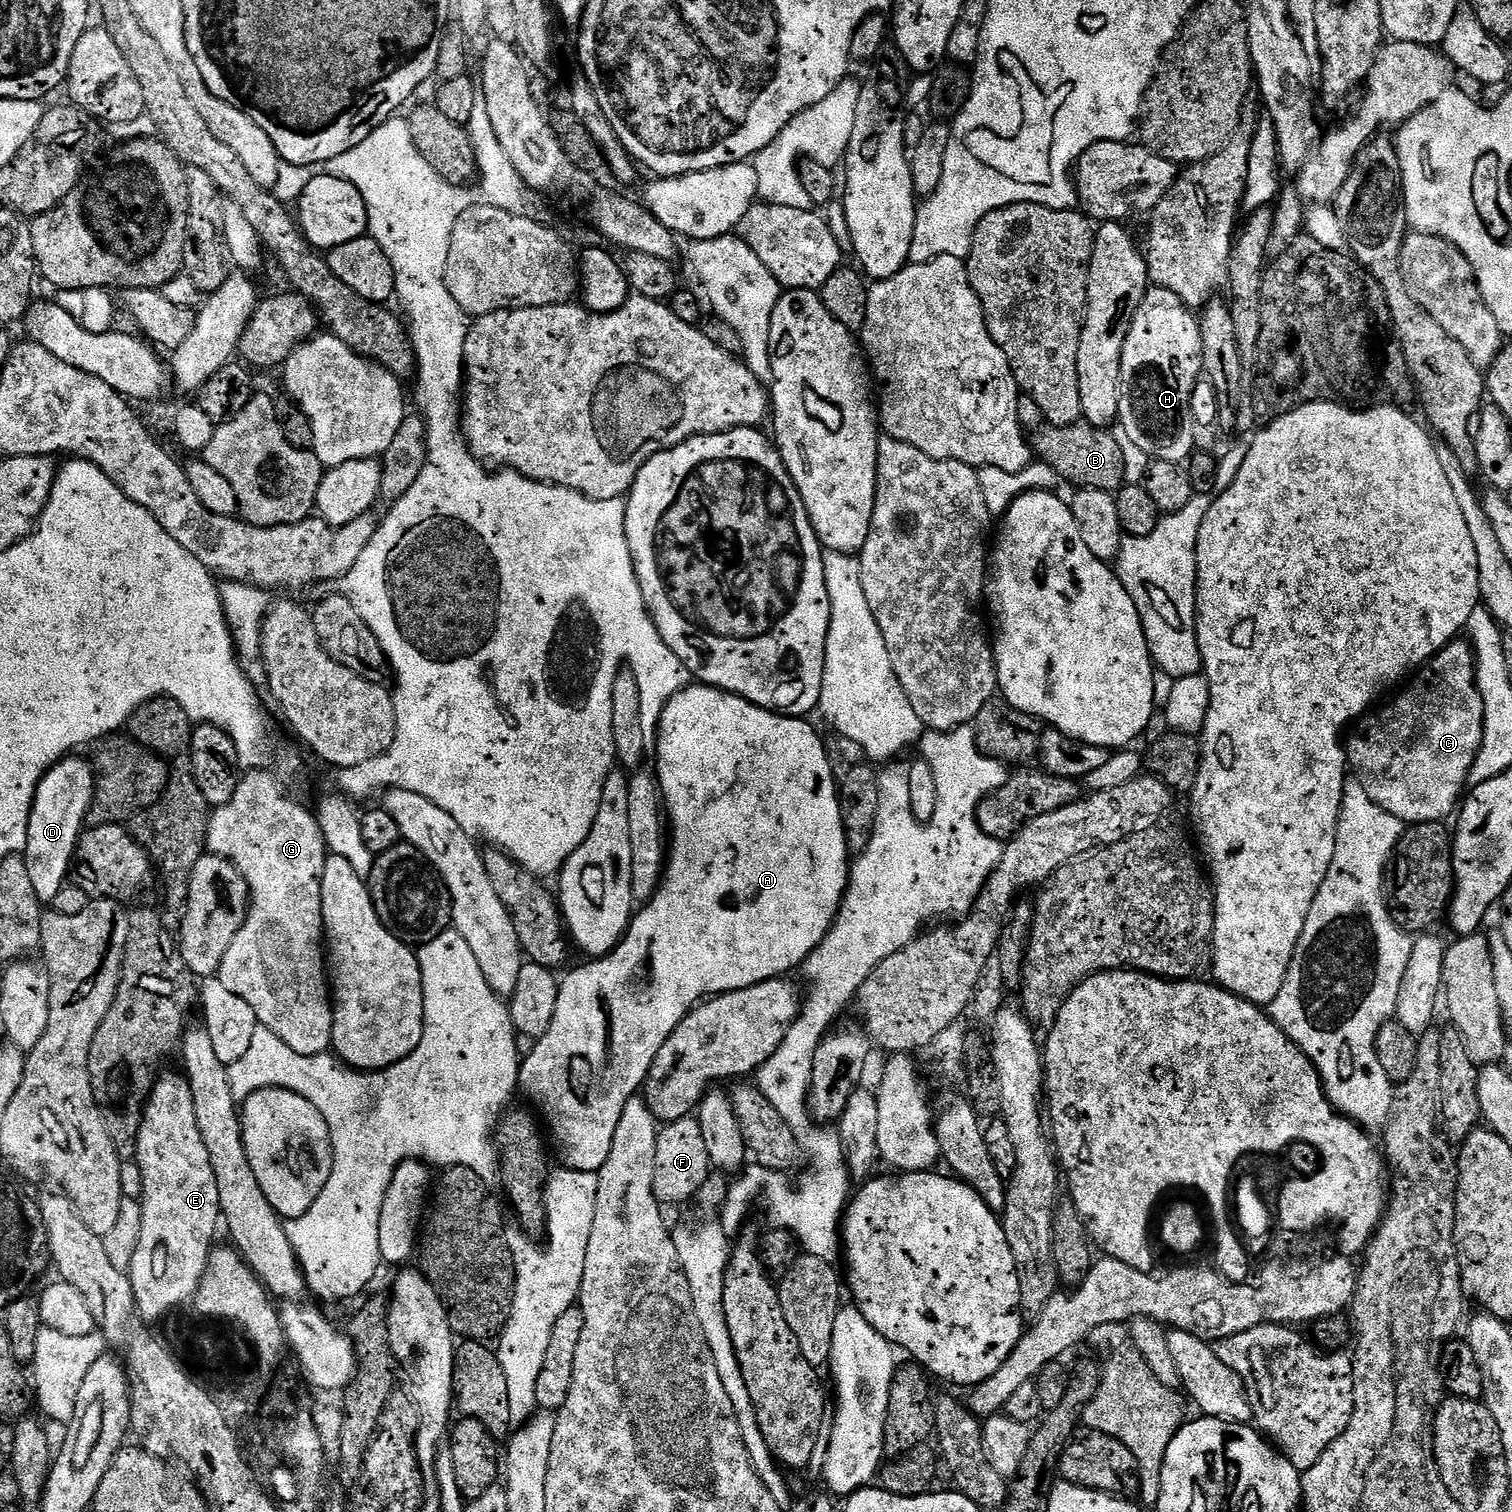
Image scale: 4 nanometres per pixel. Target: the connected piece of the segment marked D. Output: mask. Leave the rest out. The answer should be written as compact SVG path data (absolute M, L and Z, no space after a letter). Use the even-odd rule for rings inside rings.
M66 756L39 782L27 826L27 844L23 850L26 870L42 904L51 904L66 885L77 842L84 831L95 788L91 763L79 756Z

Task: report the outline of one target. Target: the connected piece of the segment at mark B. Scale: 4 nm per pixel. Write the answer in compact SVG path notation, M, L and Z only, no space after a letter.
M1021 395L1018 402L1018 422L1025 433L1030 434L1033 453L1043 463L1049 464L1061 481L1069 480L1077 489L1093 488L1117 493L1126 483L1126 458L1122 458L1122 446L1107 428L1095 428L1087 422L1070 426L1054 426L1045 420L1038 402Z

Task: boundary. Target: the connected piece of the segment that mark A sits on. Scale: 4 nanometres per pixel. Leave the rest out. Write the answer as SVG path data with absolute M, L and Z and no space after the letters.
M689 686L689 687L686 687L686 688L683 688L683 689L682 689L682 690L681 690L681 692L680 692L680 693L679 693L679 694L677 694L677 695L676 695L676 697L674 697L674 699L672 699L672 700L669 700L669 702L668 702L668 705L667 705L667 706L665 706L665 707L664 707L664 713L663 713L663 715L661 715L661 716L660 716L660 718L659 718L659 721L658 721L658 727L660 727L660 737L658 737L658 738L657 738L657 740L656 740L656 737L655 737L655 740L654 740L654 756L655 756L655 752L656 752L656 764L655 764L655 763L654 763L654 771L655 771L655 774L656 774L656 778L657 778L657 780L659 780L659 782L660 782L660 794L661 794L661 796L663 796L663 797L664 797L664 807L665 807L665 809L666 809L666 816L667 816L667 819L668 819L668 820L669 820L669 821L670 821L670 847L669 847L669 848L668 848L668 849L667 849L667 852L666 852L666 867L665 867L665 870L664 870L664 878L663 878L663 880L661 880L661 882L660 882L660 888L659 888L659 890L657 890L657 892L656 892L656 893L655 893L655 895L653 895L653 896L652 896L652 899L651 899L651 900L649 900L649 901L647 901L647 903L645 903L645 904L644 904L644 905L643 905L643 907L641 907L641 908L644 908L644 909L642 909L642 910L641 910L641 912L640 912L640 909L639 909L639 911L637 911L637 912L636 912L636 913L635 913L635 915L633 915L633 918L632 918L632 923L631 923L631 924L629 924L629 926L628 926L628 930L627 930L627 932L625 932L625 934L624 934L624 936L623 936L623 938L621 938L621 939L620 939L620 943L619 943L619 944L617 944L617 946L616 946L616 949L614 949L614 951L612 951L612 952L609 952L609 953L608 953L608 955L606 955L606 956L602 956L602 957L599 957L599 958L592 958L592 959L589 959L589 960L588 960L588 961L587 961L587 962L584 962L584 963L588 963L588 964L584 964L584 965L582 965L582 966L581 966L581 968L576 968L576 969L574 969L574 970L573 970L573 972L572 972L572 973L570 973L570 974L569 974L569 976L568 976L568 977L566 977L566 978L565 978L565 977L563 977L563 979L561 979L561 980L560 980L560 989L559 989L559 990L558 990L558 1006L557 1006L557 1008L556 1008L556 1009L555 1009L555 1010L554 1010L554 1022L550 1022L550 1030L546 1030L546 1034L542 1034L542 1038L541 1038L541 1039L540 1039L540 1040L537 1040L537 1041L535 1041L535 1043L533 1043L533 1044L532 1044L532 1045L531 1045L531 1047L532 1047L532 1053L530 1053L530 1054L529 1054L529 1056L528 1056L528 1053L527 1053L527 1055L525 1055L525 1056L524 1056L524 1057L523 1057L523 1060L522 1060L522 1063L521 1063L521 1065L520 1065L520 1082L519 1082L519 1087L520 1087L520 1088L521 1088L521 1089L522 1089L522 1092L525 1092L525 1094L526 1094L526 1095L528 1095L528 1096L529 1096L529 1098L530 1098L530 1099L532 1099L532 1100L536 1100L536 1104L537 1104L537 1106L538 1106L538 1107L540 1107L540 1112L541 1112L541 1113L540 1113L540 1112L539 1112L539 1115L540 1115L540 1116L541 1116L541 1117L542 1117L542 1120L543 1120L543 1116L542 1116L542 1115L544 1115L544 1120L545 1120L545 1121L544 1121L544 1120L543 1120L543 1123L544 1123L544 1124L545 1124L545 1125L546 1125L546 1132L547 1132L547 1135L548 1135L548 1136L549 1136L549 1137L550 1137L550 1140L551 1140L551 1136L550 1136L550 1135L552 1135L552 1140L553 1140L553 1142L554 1142L554 1143L556 1143L556 1148L557 1148L557 1150L558 1150L558 1151L560 1151L560 1160L561 1160L561 1162L562 1162L562 1163L564 1163L564 1164L561 1164L561 1165L563 1165L563 1167L564 1167L564 1168L565 1168L565 1169L568 1169L568 1170L571 1170L571 1171L573 1171L573 1172L594 1172L594 1173L599 1173L599 1171L600 1171L600 1168L601 1168L601 1166L603 1166L603 1165L604 1165L604 1163L605 1163L605 1162L606 1162L606 1158L607 1158L607 1157L608 1157L608 1156L609 1156L609 1155L610 1155L610 1146L611 1146L611 1145L613 1145L613 1143L614 1143L614 1130L618 1130L618 1122L619 1122L619 1121L621 1121L621 1119L622 1119L622 1112L623 1112L623 1110L624 1110L624 1107L625 1107L625 1106L626 1106L626 1104L627 1104L627 1103L628 1103L628 1102L630 1102L630 1101L631 1101L631 1100L632 1100L632 1097L633 1097L633 1096L635 1096L635 1095L637 1095L637 1093L639 1093L639 1092L640 1092L640 1091L641 1091L641 1089L643 1089L643 1087L644 1087L644 1080L645 1080L645 1078L646 1078L646 1077L647 1077L647 1076L648 1076L648 1071L649 1071L649 1070L650 1070L650 1066L651 1066L651 1065L652 1065L652 1063L653 1063L653 1062L654 1062L654 1058L655 1058L655 1057L656 1057L656 1055L657 1055L657 1054L658 1054L658 1050L662 1050L662 1042L666 1042L666 1038L670 1038L670 1034L674 1034L674 1030L675 1030L675 1029L676 1029L676 1027L677 1027L677 1026L679 1026L679 1025L680 1025L680 1024L681 1024L681 1022L682 1022L682 1021L684 1021L684 1020L685 1020L685 1018L686 1018L686 1017L687 1017L687 1016L688 1016L688 1014L689 1014L689 1012L691 1012L691 1011L692 1011L692 1009L693 1009L693 1008L695 1008L695 1007L696 1007L696 1005L697 1005L697 1004L699 1004L699 1003L701 1003L701 1001L703 1001L703 1000L704 1000L704 999L705 999L705 998L711 998L711 997L714 997L714 996L721 996L721 994L722 994L722 993L724 993L724 992L733 992L733 991L734 991L734 990L742 990L742 989L743 989L743 988L749 988L749 987L750 987L750 986L754 986L754 985L755 985L755 984L761 984L761 983L762 983L762 982L766 982L766 981L767 981L767 980L774 980L774 979L777 979L777 978L780 978L780 977L783 977L783 976L784 976L784 975L785 975L785 974L788 974L788 971L790 971L790 970L791 970L791 968L796 968L796 969L799 969L799 968L800 968L800 967L801 967L801 965L803 965L803 963L804 963L804 959L806 959L806 957L808 957L808 955L810 955L810 953L812 953L812 952L813 952L813 951L814 951L814 949L816 949L816 947L817 947L817 946L818 946L818 945L820 945L820 943L822 943L822 942L823 942L823 941L824 941L824 939L825 939L825 938L826 938L826 934L827 934L827 933L828 933L828 932L829 932L829 930L830 930L830 929L832 929L832 923L834 923L834 922L835 922L835 921L836 921L836 915L837 915L837 914L838 914L838 910L839 910L839 909L840 909L840 904L841 904L841 903L842 903L842 901L844 901L844 891L846 891L846 890L847 890L847 889L848 889L848 873L849 873L849 871L850 871L850 853L849 853L849 850L848 850L848 843L847 843L847 842L846 842L846 834L845 834L845 833L844 833L844 823L843 823L843 822L842 822L842 810L841 810L841 809L840 809L840 798L839 798L839 795L838 795L838 776L835 776L835 774L834 774L834 773L832 773L832 760L831 760L831 758L830 758L830 757L828 757L828 752L827 752L827 750L826 750L826 749L824 749L824 744L823 744L823 742L822 742L822 741L820 741L820 736L819 736L819 734L818 734L818 733L816 733L816 732L815 732L815 730L814 730L814 729L812 729L812 728L811 728L811 726L810 726L810 725L808 725L808 724L807 724L807 723L808 723L808 722L809 722L809 721L808 721L808 720L807 720L807 719L804 719L804 718L797 718L797 717L794 717L794 716L781 716L781 715L780 715L780 713L778 713L778 712L767 712L767 710L766 710L766 709L765 709L765 708L759 708L759 707L758 707L758 705L756 705L756 704L751 704L751 703L750 703L750 702L749 702L749 701L748 701L748 700L744 700L744 699L742 699L742 697L740 697L740 696L735 696L735 695L734 695L734 693L732 693L732 692L723 692L723 691L722 691L722 690L721 690L721 688L709 688L709 687L707 687L707 686Z

